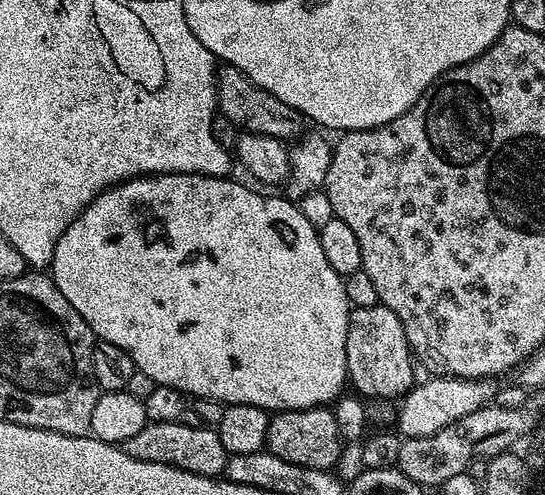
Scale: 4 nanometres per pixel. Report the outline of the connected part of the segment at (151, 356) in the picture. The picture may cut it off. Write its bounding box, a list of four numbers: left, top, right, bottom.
[49,172,351,414]

